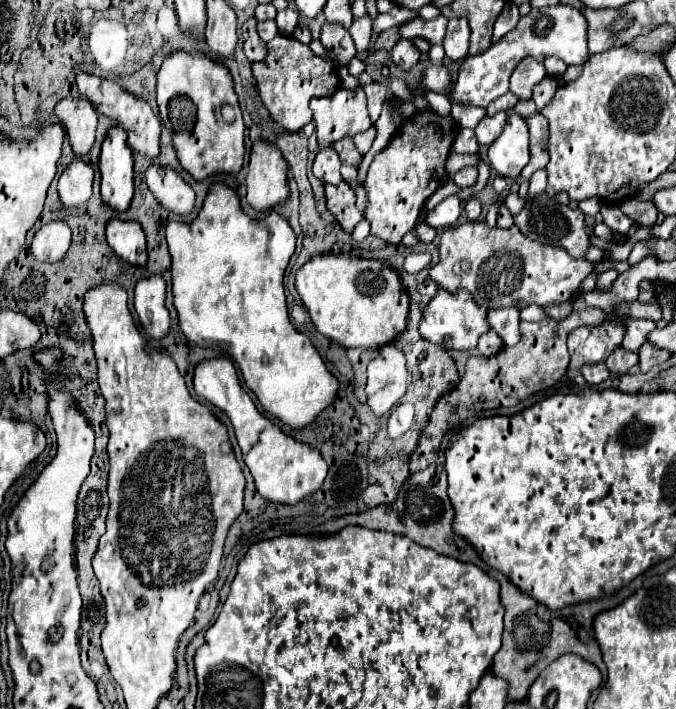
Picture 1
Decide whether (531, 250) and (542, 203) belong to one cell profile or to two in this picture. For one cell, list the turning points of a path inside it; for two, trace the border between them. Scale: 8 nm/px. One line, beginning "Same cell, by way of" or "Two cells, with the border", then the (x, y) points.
Two cells, with the border (514, 224), (520, 227), (523, 235), (526, 235), (533, 241), (562, 247), (571, 257), (584, 258)

